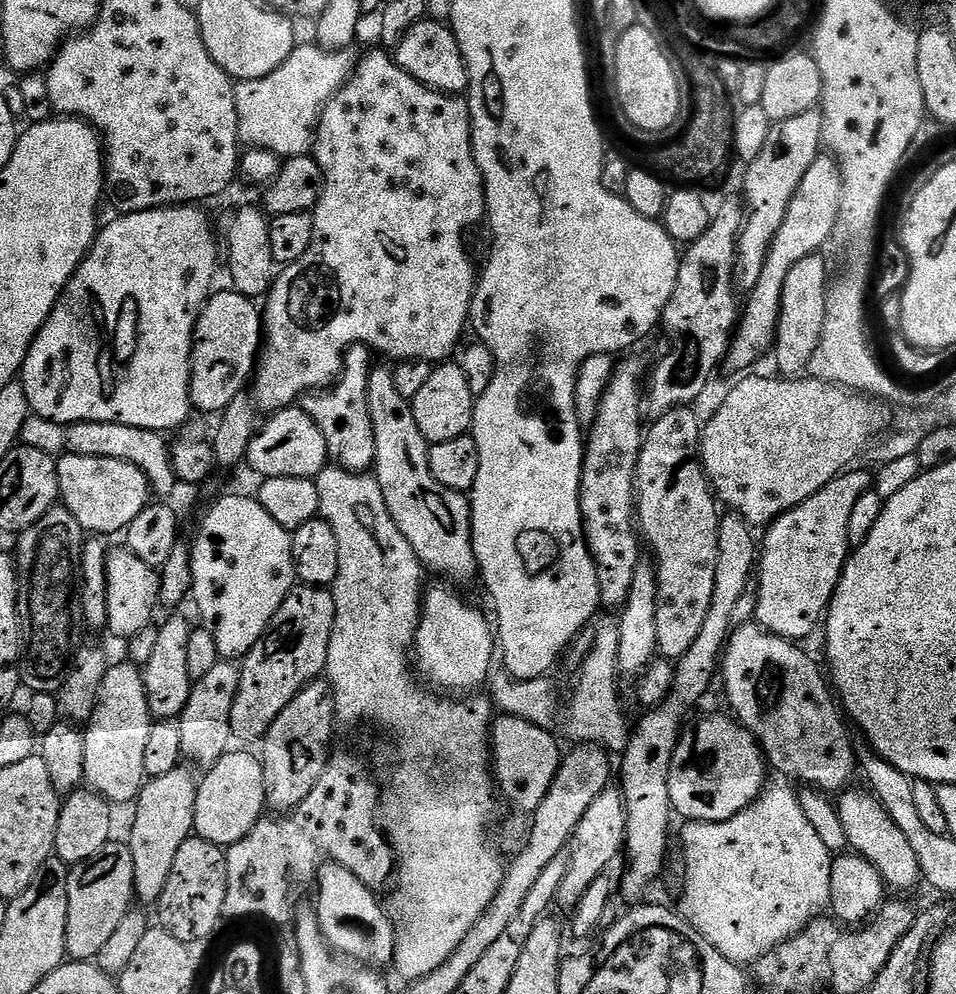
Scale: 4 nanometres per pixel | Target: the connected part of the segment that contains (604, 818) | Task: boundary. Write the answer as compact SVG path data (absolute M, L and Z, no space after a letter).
M609 786L607 790L598 794L593 804L573 833L570 841L569 869L558 888L556 901L557 905L565 904L568 910L575 909L576 904L590 890L590 882L594 878L605 875L609 871L608 864L616 859L621 859L624 850L624 839L626 838L626 806L624 796L620 793L619 787Z

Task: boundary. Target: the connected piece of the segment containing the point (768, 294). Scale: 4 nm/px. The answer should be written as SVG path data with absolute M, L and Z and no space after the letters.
M820 154L816 161L806 170L806 178L798 186L794 198L790 202L790 210L786 210L786 218L772 239L772 245L766 258L766 266L762 266L762 275L758 282L747 293L748 302L743 303L738 316L736 331L732 343L728 345L728 355L722 365L723 371L748 374L764 355L771 353L776 347L776 331L780 321L782 306L782 286L786 286L786 274L794 270L802 258L817 255L824 243L831 241L836 235L836 224L840 221L840 199L842 198L842 178L840 167L831 154Z

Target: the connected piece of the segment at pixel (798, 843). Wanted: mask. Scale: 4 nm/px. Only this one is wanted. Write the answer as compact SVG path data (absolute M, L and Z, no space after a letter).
M769 783L760 793L759 800L753 800L746 810L742 810L734 818L722 822L693 820L685 823L683 825L685 828L680 832L680 844L684 847L684 893L680 896L678 911L692 925L695 932L702 934L702 938L706 942L710 942L710 946L714 946L714 950L718 950L718 954L722 954L730 962L741 966L755 965L758 958L762 958L770 950L777 948L787 937L797 936L798 933L804 931L804 927L817 919L823 913L820 911L823 908L825 911L830 905L830 874L832 873L833 853L828 852L825 843L818 838L817 831L810 826L809 819L802 812L797 789L787 788L787 786L792 786L784 784Z

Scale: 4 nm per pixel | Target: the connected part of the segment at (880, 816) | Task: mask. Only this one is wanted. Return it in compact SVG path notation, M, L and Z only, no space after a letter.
M848 790L839 797L838 811L840 813L842 829L845 830L848 839L847 847L851 849L855 855L866 858L866 862L870 862L878 870L878 874L884 879L885 885L889 889L897 888L897 893L904 894L907 888L912 888L916 883L921 883L921 874L918 864L917 855L914 854L913 847L906 840L906 835L902 834L898 826L894 824L894 819L890 818L890 814L886 812L883 806L876 800L871 791L852 792Z

